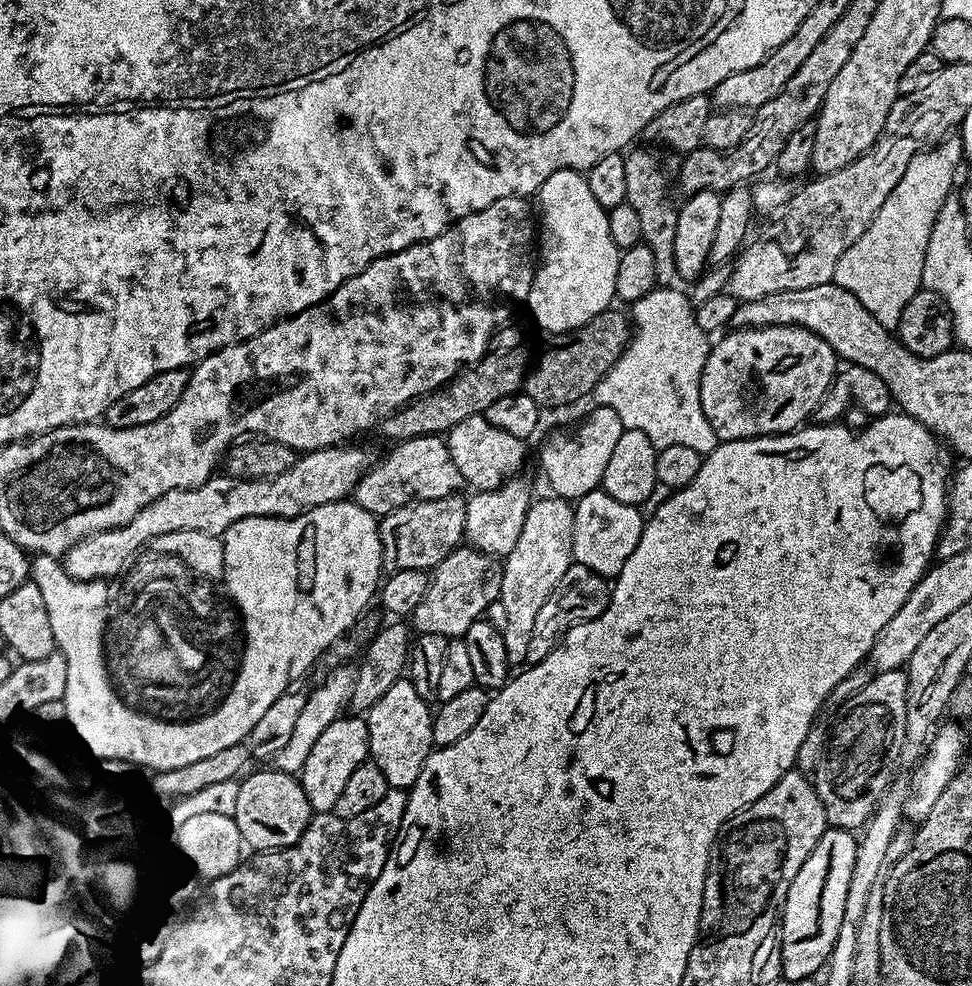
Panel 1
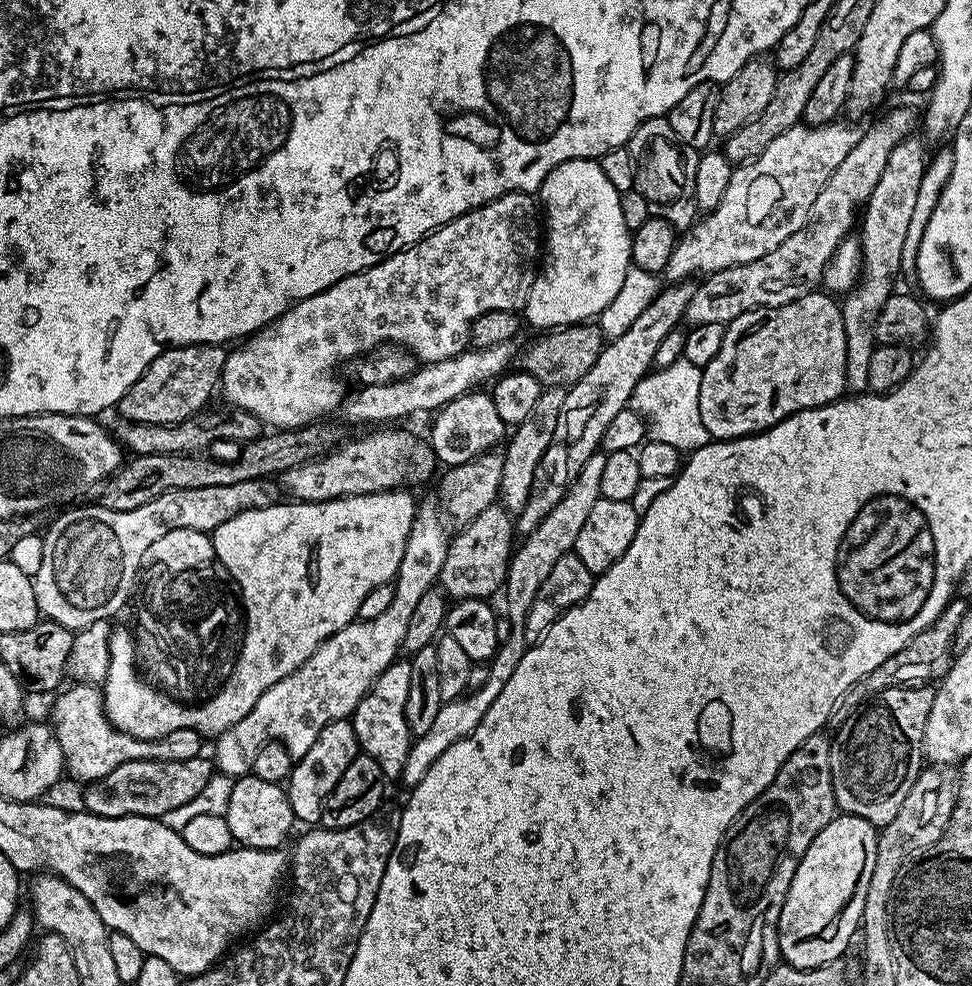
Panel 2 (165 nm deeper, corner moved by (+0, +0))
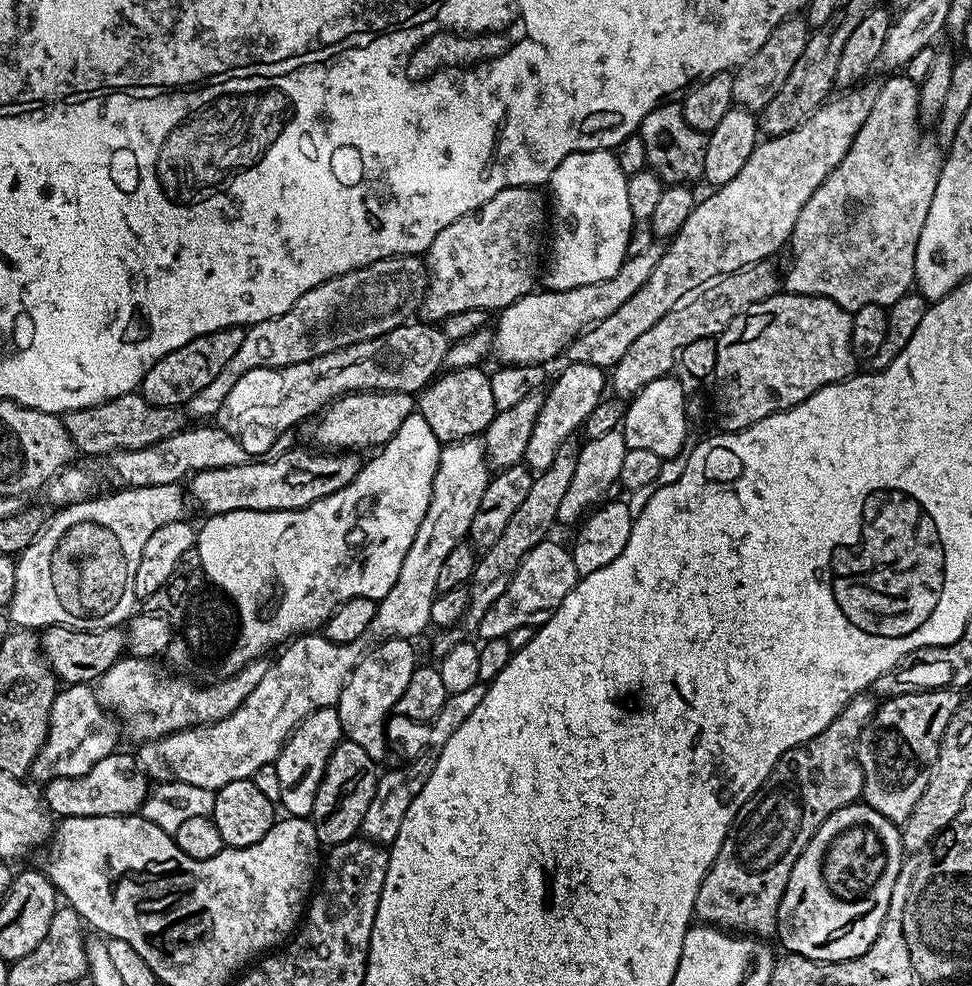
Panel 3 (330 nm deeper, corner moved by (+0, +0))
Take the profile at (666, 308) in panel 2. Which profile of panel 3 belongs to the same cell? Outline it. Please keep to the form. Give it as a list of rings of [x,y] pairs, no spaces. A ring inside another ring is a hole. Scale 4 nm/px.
[[[569,442],[558,446],[558,454],[554,457],[554,462],[545,472],[539,473],[533,479],[530,491],[527,492],[526,498],[522,501],[522,506],[518,506],[518,511],[510,518],[510,523],[502,533],[502,538],[494,542],[494,546],[483,549],[479,553],[474,574],[467,582],[468,605],[466,614],[462,614],[459,624],[453,625],[452,628],[446,628],[437,631],[435,634],[436,641],[433,642],[432,648],[436,651],[437,657],[445,656],[455,644],[465,643],[471,634],[479,633],[482,618],[486,618],[486,610],[506,594],[506,586],[510,586],[512,575],[518,570],[522,558],[534,550],[543,540],[549,539],[552,527],[558,524],[558,505],[562,503],[562,497],[566,495],[566,490],[570,486],[570,478],[574,478],[574,466],[576,465],[577,454],[580,452],[580,444]]]

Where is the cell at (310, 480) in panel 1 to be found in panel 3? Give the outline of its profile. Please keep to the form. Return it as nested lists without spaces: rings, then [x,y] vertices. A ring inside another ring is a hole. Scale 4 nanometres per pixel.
[[[179,483],[122,488],[59,509],[55,513],[57,516],[45,523],[34,543],[19,553],[14,594],[6,606],[9,621],[20,630],[43,630],[61,624],[67,628],[97,632],[123,625],[133,615],[132,607],[138,603],[134,574],[138,574],[138,562],[142,562],[142,549],[146,547],[150,534],[154,534],[158,526],[185,519],[186,492],[180,488]]]

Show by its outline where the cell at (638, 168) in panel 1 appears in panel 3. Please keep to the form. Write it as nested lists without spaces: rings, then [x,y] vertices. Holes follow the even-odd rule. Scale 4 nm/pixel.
[[[665,102],[650,110],[650,114],[642,118],[638,134],[642,138],[642,143],[646,145],[648,168],[658,179],[663,180],[668,186],[692,186],[695,185],[695,180],[704,180],[708,137],[705,133],[694,130],[690,122],[686,122],[683,107],[679,103],[672,103],[676,102]]]

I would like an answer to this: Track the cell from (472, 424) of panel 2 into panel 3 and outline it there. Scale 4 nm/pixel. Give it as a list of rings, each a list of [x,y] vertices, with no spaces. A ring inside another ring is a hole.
[[[483,367],[468,369],[456,369],[453,372],[444,372],[437,375],[431,384],[426,385],[424,391],[418,396],[418,411],[422,418],[426,418],[430,430],[434,430],[434,438],[438,438],[441,445],[452,444],[456,440],[471,440],[479,437],[490,426],[490,422],[496,417],[494,406],[494,394],[490,391],[490,375],[483,372]]]

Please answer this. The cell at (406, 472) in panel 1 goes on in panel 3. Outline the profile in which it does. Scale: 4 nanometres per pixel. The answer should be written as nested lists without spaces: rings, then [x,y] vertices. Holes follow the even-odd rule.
[[[299,446],[293,447],[287,452],[283,452],[281,456],[272,456],[271,458],[256,458],[251,462],[238,463],[232,466],[226,466],[225,468],[216,469],[206,469],[204,472],[195,473],[191,477],[192,480],[192,492],[190,488],[190,496],[196,499],[196,504],[198,507],[204,511],[204,514],[208,516],[217,516],[218,514],[226,514],[230,510],[262,510],[263,512],[269,512],[270,510],[298,510],[299,508],[305,508],[310,506],[314,502],[318,502],[322,498],[326,498],[330,494],[334,494],[338,490],[342,490],[342,486],[346,486],[350,481],[352,481],[355,476],[360,473],[362,467],[362,460],[355,451],[352,450],[315,450],[316,452],[307,452],[304,448],[299,448]]]

